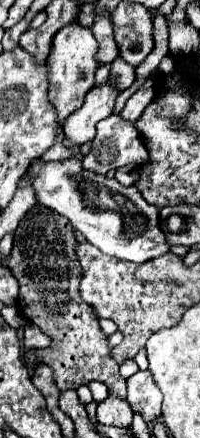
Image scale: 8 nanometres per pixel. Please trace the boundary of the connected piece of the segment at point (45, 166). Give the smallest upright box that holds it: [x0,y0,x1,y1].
[23,159,169,263]

